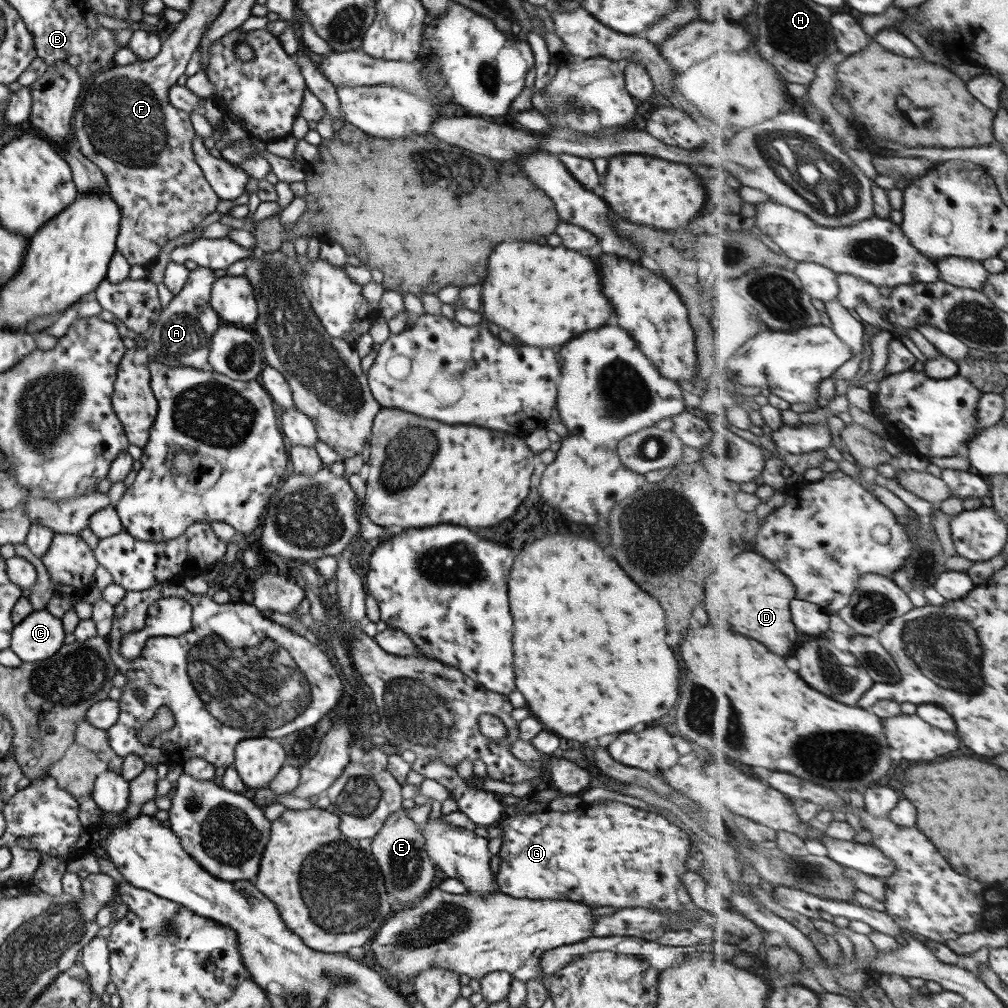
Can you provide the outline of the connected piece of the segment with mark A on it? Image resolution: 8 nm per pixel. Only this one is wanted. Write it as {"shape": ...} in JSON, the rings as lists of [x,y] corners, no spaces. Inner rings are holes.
{"shape":[[[198,266],[196,270],[189,272],[181,290],[160,310],[154,322],[155,328],[151,332],[151,341],[146,346],[147,350],[155,354],[157,362],[171,368],[187,366],[203,372],[211,370],[207,363],[211,338],[223,323],[209,306],[210,290],[214,280],[215,276],[210,269]]]}

